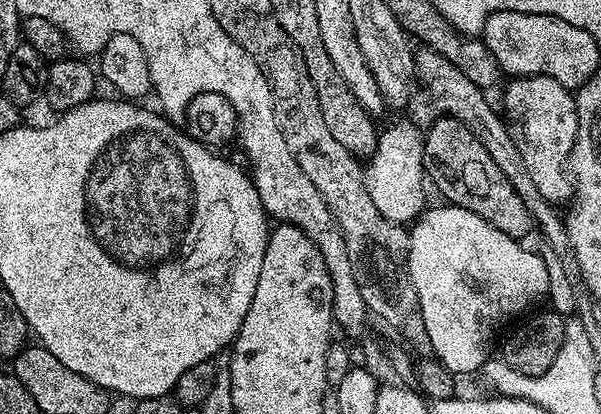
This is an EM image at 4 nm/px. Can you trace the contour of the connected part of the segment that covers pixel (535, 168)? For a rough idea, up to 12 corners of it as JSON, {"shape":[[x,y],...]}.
{"shape":[[544,75],[514,77],[501,112],[524,171],[569,202],[575,94]]}

